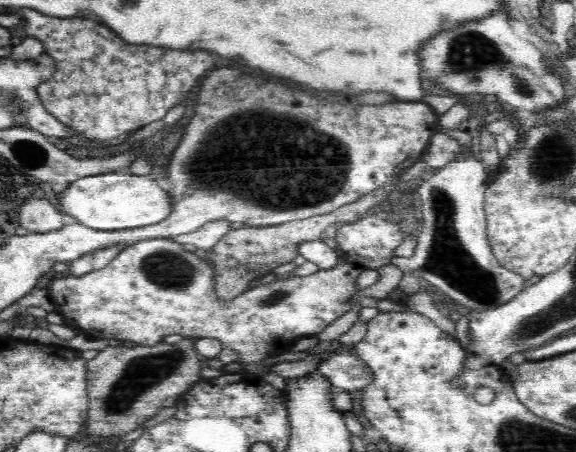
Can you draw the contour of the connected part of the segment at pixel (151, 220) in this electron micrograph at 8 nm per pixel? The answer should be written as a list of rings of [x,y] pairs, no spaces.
[[[124,171],[88,176],[56,194],[62,211],[73,221],[94,230],[122,230],[158,224],[172,212],[172,199],[162,182],[149,175],[136,176]]]

